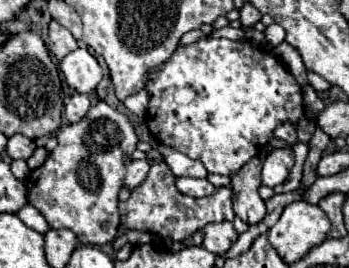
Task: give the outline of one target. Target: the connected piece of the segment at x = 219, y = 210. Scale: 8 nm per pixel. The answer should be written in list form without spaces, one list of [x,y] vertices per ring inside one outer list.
[[[162,161],[162,163],[154,163],[150,167],[146,181],[142,181],[138,187],[134,187],[130,199],[126,199],[118,205],[120,223],[126,229],[148,231],[148,233],[156,233],[160,237],[170,237],[174,241],[184,241],[192,233],[204,229],[212,221],[232,221],[234,219],[232,199],[234,199],[232,187],[220,187],[218,193],[214,193],[210,197],[202,197],[202,199],[180,193],[176,189],[176,177],[170,173],[170,167]]]

